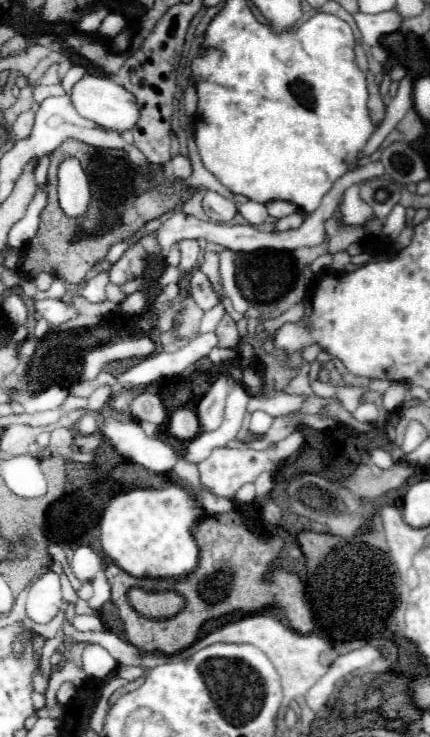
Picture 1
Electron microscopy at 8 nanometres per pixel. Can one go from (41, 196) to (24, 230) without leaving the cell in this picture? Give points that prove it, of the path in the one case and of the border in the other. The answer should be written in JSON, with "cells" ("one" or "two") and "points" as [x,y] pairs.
{"cells":"one","points":[[32,213]]}

